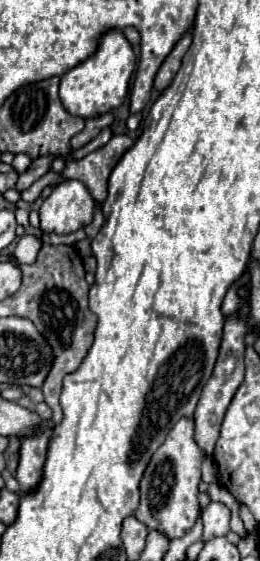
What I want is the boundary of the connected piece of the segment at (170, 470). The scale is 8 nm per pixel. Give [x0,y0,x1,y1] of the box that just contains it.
[136,420,202,538]

